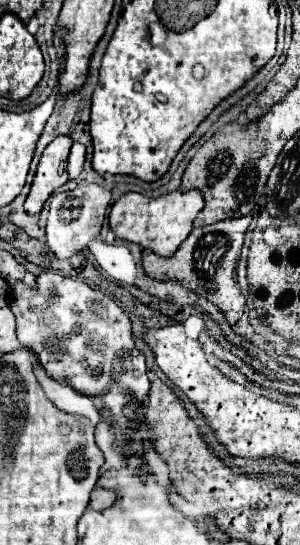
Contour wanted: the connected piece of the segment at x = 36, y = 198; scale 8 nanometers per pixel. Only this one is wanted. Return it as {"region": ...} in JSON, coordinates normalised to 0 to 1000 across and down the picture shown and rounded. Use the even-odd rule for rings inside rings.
{"region":[[[193,248],[147,273],[107,347],[80,372],[80,383],[93,391],[133,391],[133,383],[140,383],[147,369],[167,361],[167,354],[227,332],[220,292],[227,292],[233,270],[240,270],[233,248]]]}

